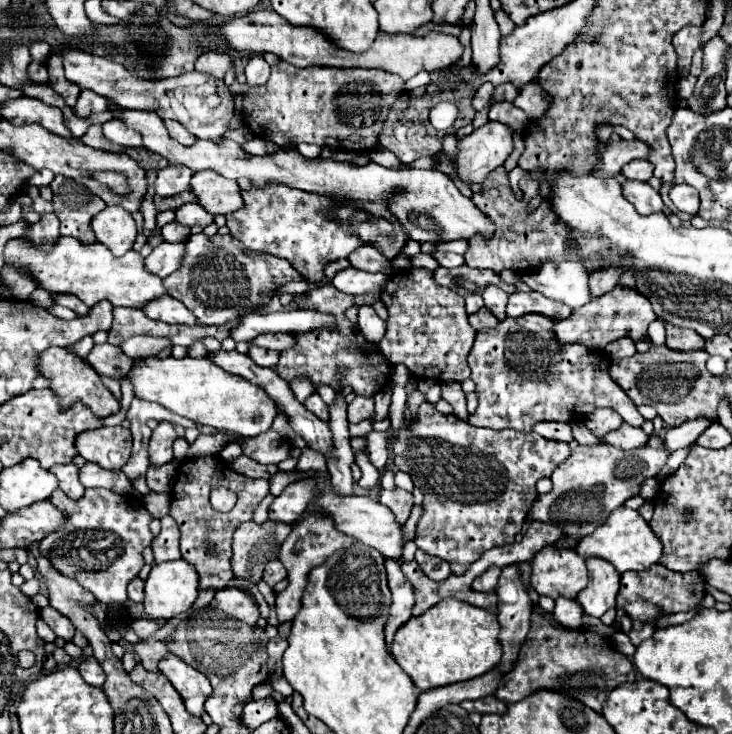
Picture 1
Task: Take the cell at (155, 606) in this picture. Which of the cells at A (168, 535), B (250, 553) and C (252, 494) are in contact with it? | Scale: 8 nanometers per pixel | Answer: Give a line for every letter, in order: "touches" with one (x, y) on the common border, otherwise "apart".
A: touches (167, 561)
B: apart
C: touches (195, 570)

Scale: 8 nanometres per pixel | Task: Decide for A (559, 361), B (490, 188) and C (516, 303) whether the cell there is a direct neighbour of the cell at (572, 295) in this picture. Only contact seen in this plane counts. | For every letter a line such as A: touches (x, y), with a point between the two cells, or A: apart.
A: apart
B: touches (552, 261)
C: touches (552, 299)

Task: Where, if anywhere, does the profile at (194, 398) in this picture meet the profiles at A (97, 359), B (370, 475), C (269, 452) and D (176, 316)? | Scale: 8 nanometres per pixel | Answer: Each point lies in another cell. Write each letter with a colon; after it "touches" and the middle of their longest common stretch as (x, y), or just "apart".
A: touches (128, 369)
B: apart
C: touches (257, 435)
D: apart

